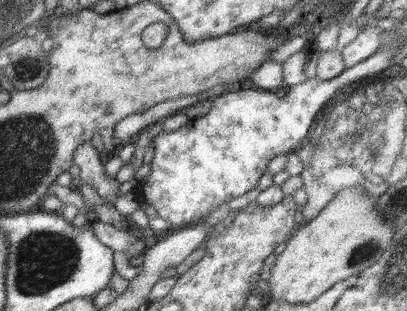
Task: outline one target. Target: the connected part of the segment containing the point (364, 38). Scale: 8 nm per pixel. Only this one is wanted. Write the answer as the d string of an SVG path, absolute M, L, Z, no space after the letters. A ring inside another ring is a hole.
M365 26L361 32L349 44L346 44L340 52L342 62L346 68L353 67L363 60L370 58L379 46L379 28Z

